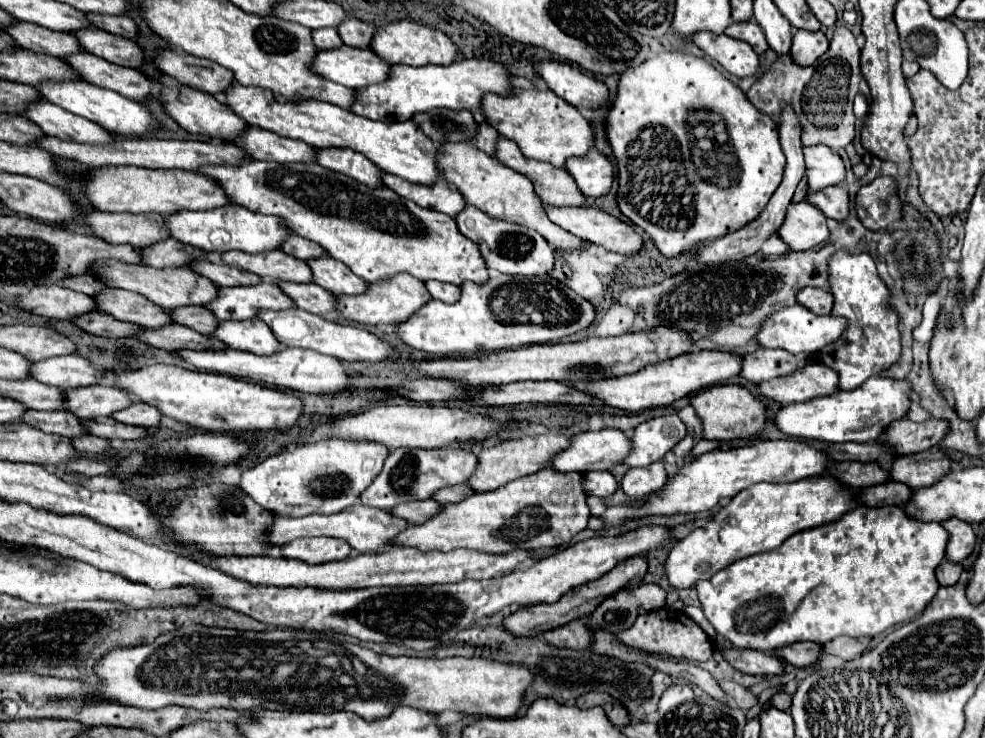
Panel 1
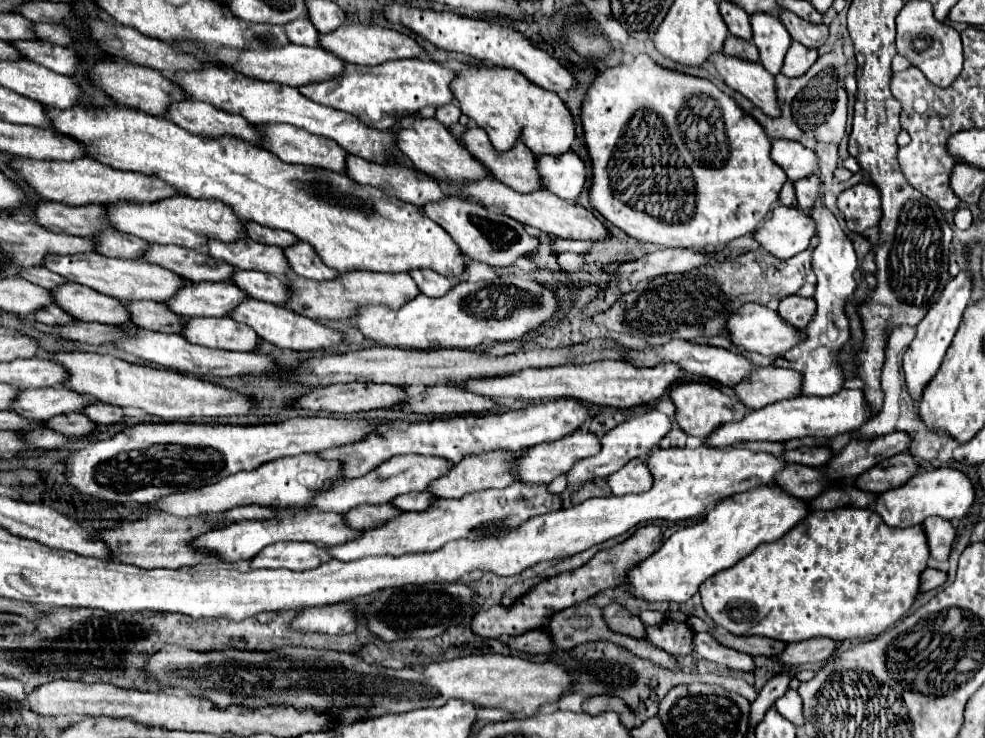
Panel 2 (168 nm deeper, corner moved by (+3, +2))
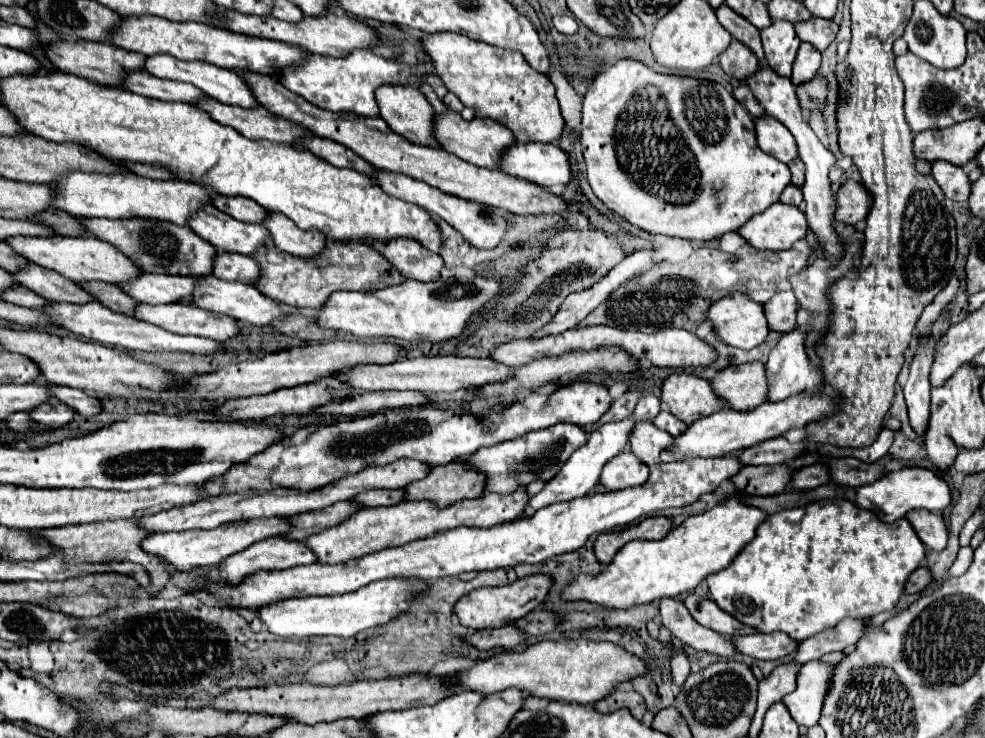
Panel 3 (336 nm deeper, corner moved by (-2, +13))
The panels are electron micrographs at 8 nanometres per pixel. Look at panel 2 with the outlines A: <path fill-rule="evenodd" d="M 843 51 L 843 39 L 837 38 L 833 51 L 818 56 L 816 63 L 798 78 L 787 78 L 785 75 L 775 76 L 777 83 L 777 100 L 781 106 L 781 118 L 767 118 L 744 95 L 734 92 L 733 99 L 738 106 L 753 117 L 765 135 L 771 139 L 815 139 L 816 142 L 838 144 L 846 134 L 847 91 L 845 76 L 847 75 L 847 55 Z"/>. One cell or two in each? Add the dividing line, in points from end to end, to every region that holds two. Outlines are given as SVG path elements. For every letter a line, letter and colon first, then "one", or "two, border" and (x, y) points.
A: one

